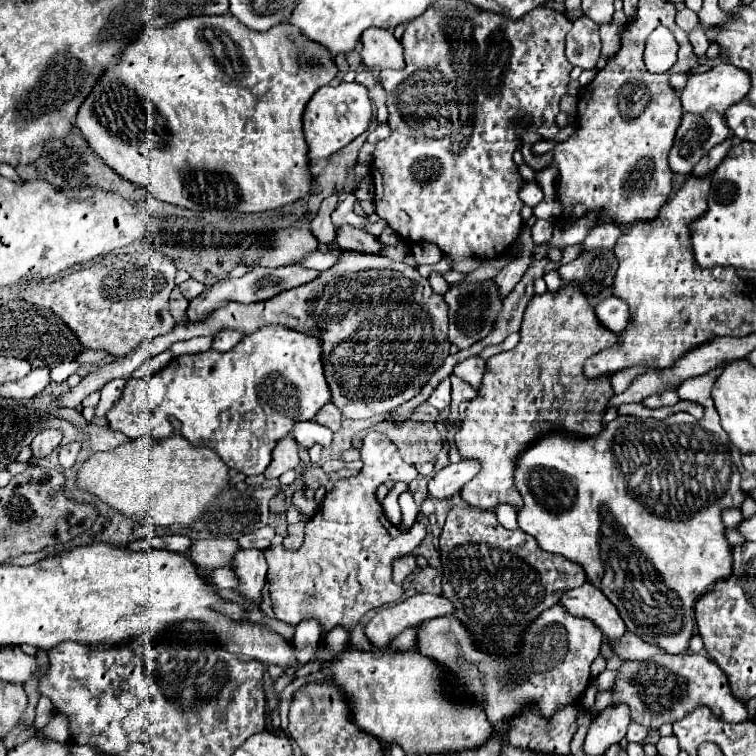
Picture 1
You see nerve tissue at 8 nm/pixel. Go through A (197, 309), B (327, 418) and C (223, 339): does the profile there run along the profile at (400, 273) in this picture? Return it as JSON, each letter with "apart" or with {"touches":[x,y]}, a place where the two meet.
{"A":{"touches":[254,302]},"B":{"touches":[337,408]},"C":{"touches":[230,329]}}

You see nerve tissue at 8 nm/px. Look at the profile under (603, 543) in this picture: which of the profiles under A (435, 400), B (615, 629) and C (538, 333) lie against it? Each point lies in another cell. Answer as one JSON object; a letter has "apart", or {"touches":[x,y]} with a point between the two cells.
{"A":"apart","B":{"touches":[610,601]},"C":{"touches":[531,445]}}

